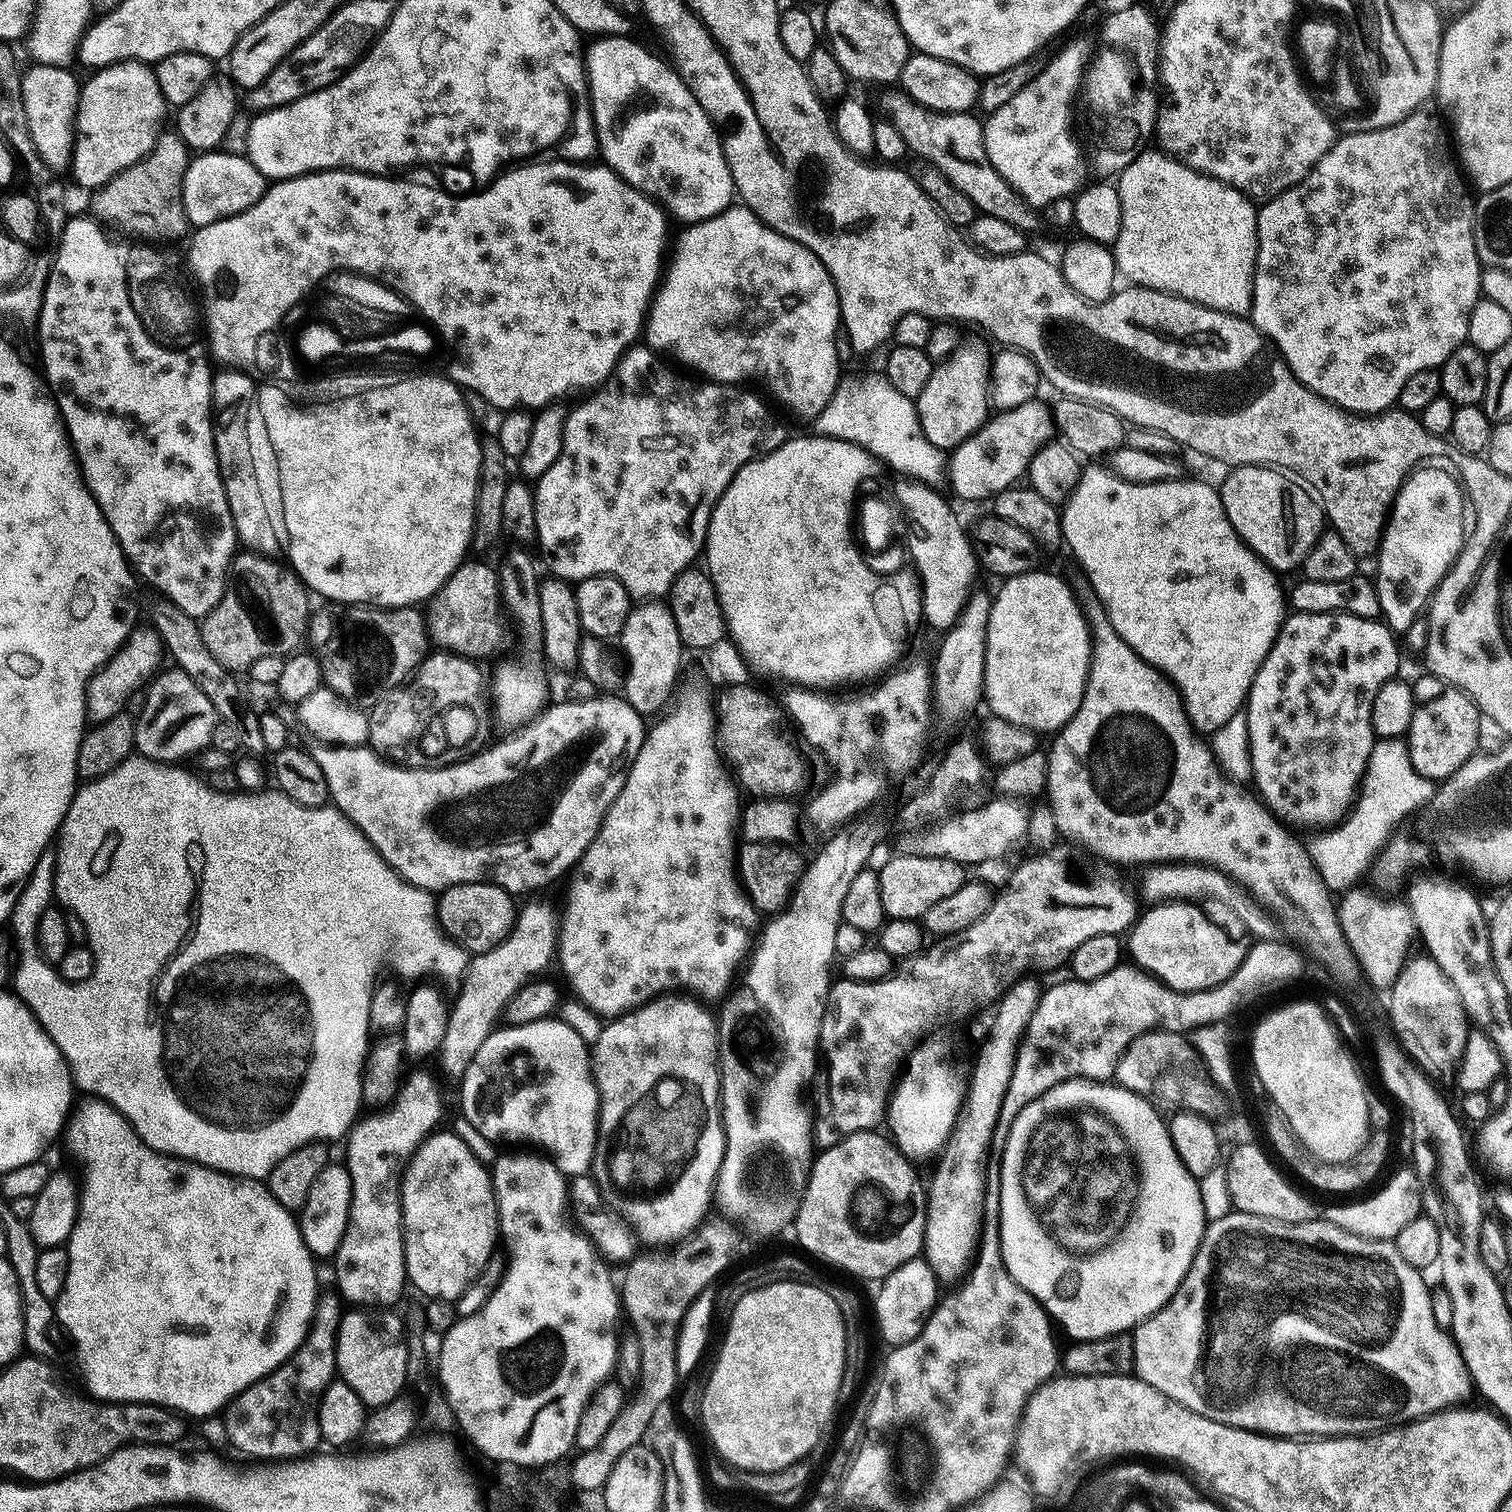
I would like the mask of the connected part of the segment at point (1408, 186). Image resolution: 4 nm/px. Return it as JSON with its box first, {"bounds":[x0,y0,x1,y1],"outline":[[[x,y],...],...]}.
{"bounds":[1250,111,1482,414],"outline":[[[1424,111],[1411,112],[1397,124],[1385,128],[1372,128],[1369,132],[1353,130],[1349,136],[1341,135],[1332,149],[1308,171],[1306,178],[1285,192],[1263,201],[1256,213],[1256,271],[1250,277],[1252,325],[1271,341],[1292,373],[1306,387],[1354,414],[1379,414],[1391,409],[1399,401],[1412,375],[1419,371],[1439,369],[1453,350],[1467,341],[1470,314],[1482,296],[1482,265],[1474,246],[1472,229],[1474,196],[1468,193],[1469,185],[1453,159],[1454,152],[1445,125],[1443,128],[1438,117]]]}

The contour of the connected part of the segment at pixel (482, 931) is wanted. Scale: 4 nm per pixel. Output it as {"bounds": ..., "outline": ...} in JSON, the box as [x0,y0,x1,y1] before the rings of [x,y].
{"bounds":[438,884,518,953],"outline":[[[455,884],[439,893],[438,919],[451,939],[457,945],[465,944],[469,953],[489,952],[507,938],[516,923],[518,904],[512,900],[515,900],[513,893],[497,884]]]}

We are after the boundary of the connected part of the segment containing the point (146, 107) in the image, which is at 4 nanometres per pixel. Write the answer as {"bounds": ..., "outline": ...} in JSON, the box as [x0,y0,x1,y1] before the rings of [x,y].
{"bounds":[70,58,166,190],"outline":[[[129,58],[121,60],[119,64],[109,64],[106,68],[93,71],[91,75],[88,84],[86,82],[82,88],[78,147],[71,160],[70,176],[84,188],[99,190],[112,176],[124,167],[136,164],[156,145],[156,138],[162,132],[160,123],[164,120],[166,101],[156,81],[155,71],[147,63]]]}

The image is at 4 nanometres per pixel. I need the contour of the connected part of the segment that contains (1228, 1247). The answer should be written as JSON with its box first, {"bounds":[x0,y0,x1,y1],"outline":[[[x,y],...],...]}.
{"bounds":[1131,1234,1474,1438],"outline":[[[1231,1234],[1216,1242],[1201,1242],[1196,1257],[1192,1259],[1182,1282],[1176,1287],[1175,1294],[1152,1316],[1145,1317],[1131,1333],[1135,1375],[1186,1410],[1202,1414],[1202,1418],[1277,1438],[1331,1438],[1375,1434],[1413,1420],[1422,1420],[1453,1406],[1463,1405],[1463,1400],[1468,1395],[1473,1395],[1474,1385],[1451,1335],[1436,1325],[1432,1300],[1428,1297],[1427,1290],[1422,1288],[1416,1297],[1406,1297],[1404,1309],[1399,1312],[1388,1275],[1389,1269],[1383,1263],[1366,1256],[1348,1255],[1325,1250],[1320,1246],[1308,1247],[1307,1244],[1269,1239],[1266,1236]]]}

